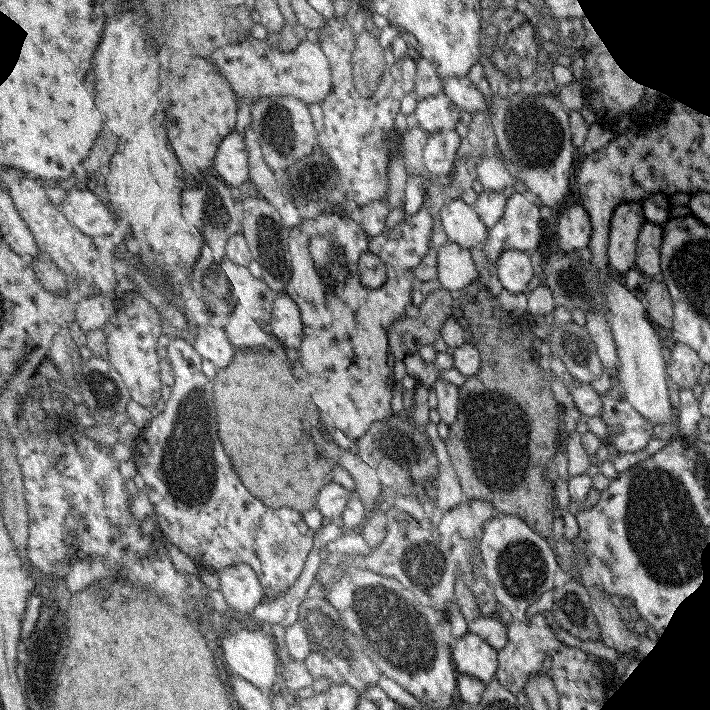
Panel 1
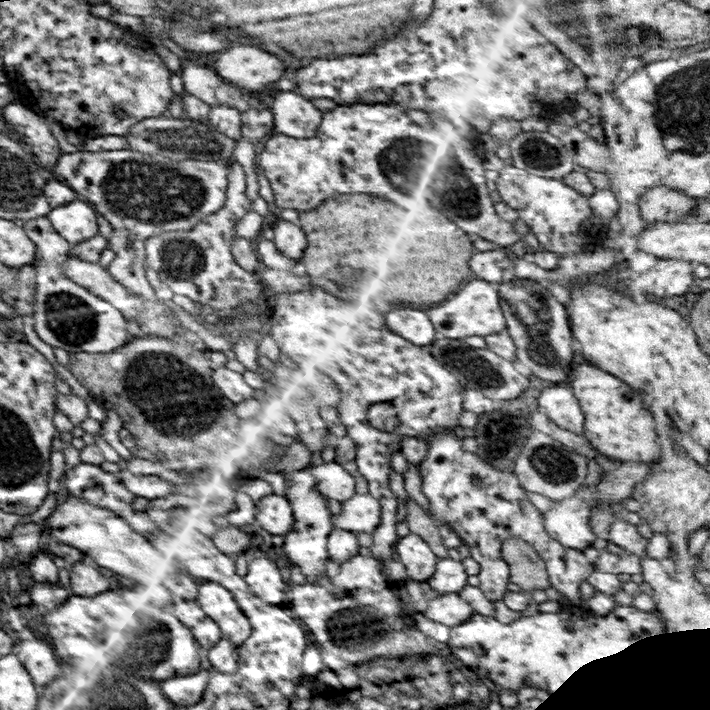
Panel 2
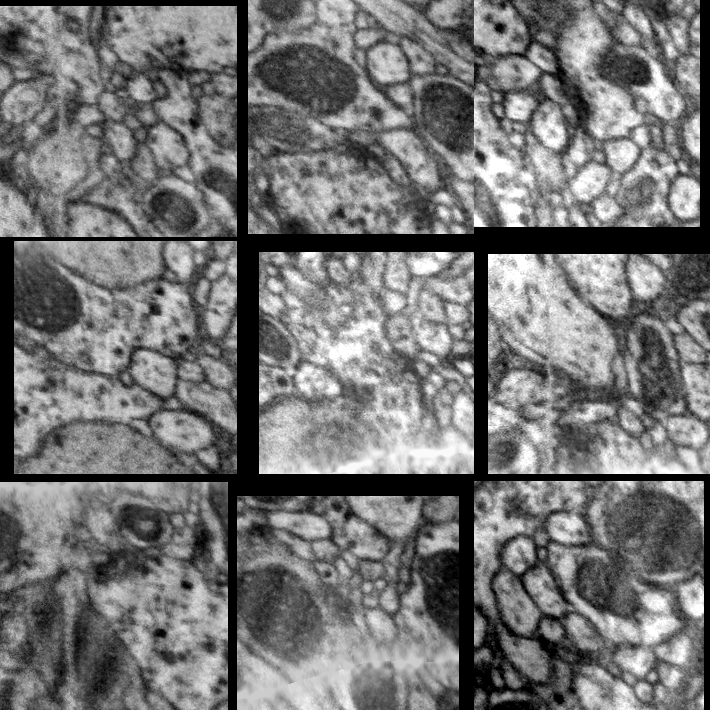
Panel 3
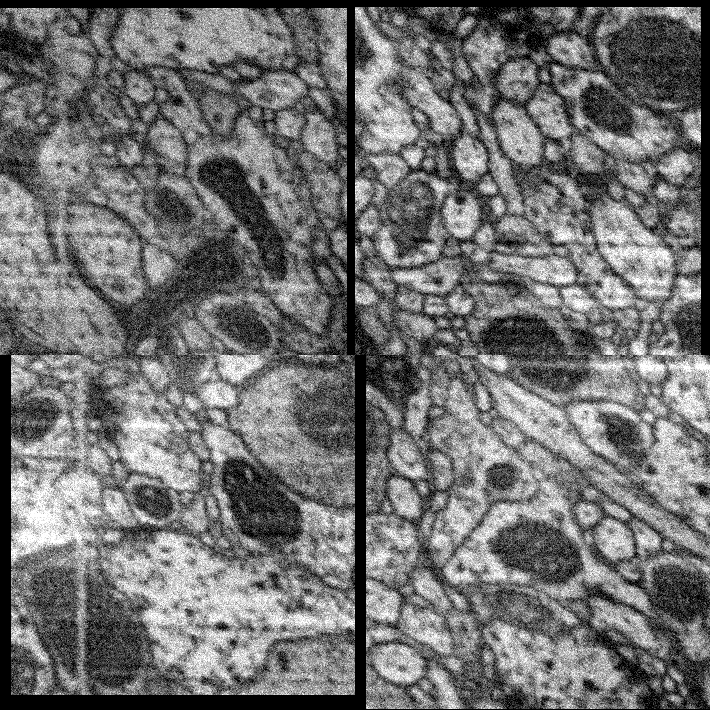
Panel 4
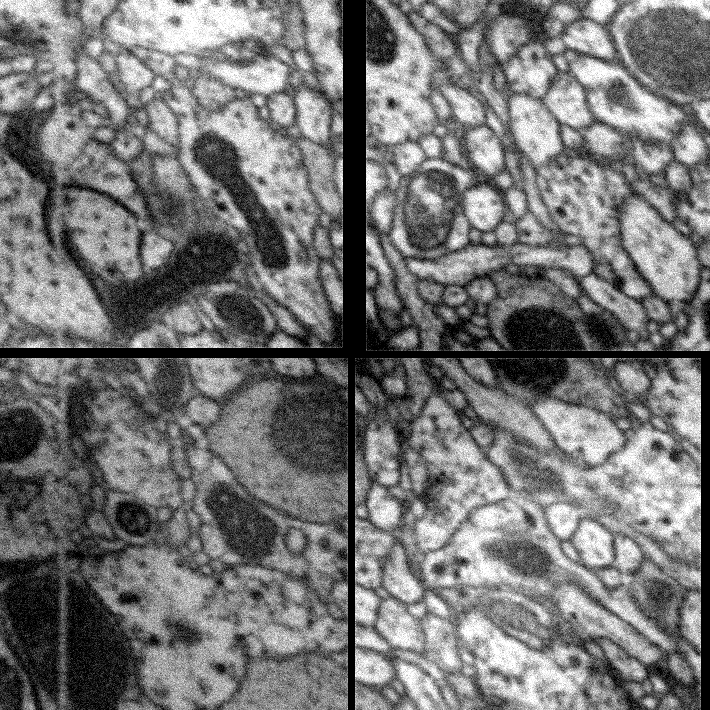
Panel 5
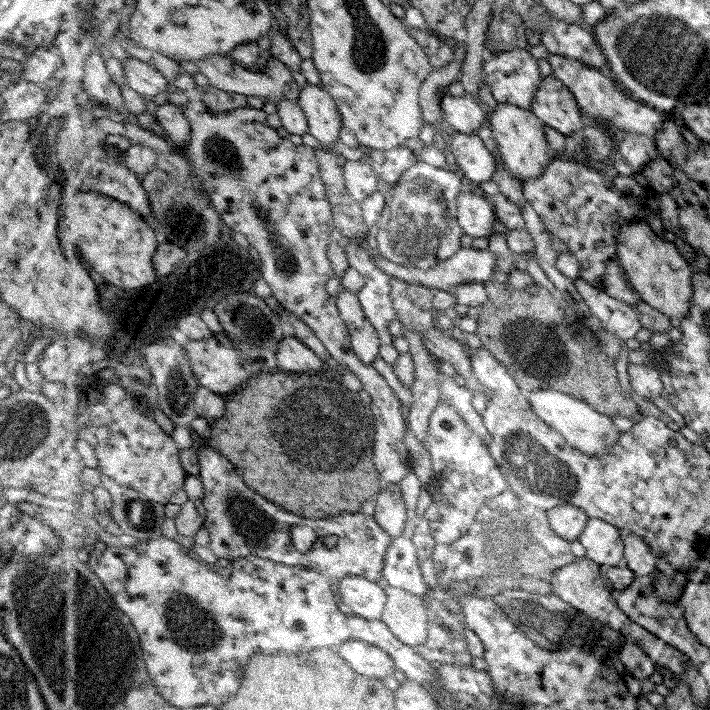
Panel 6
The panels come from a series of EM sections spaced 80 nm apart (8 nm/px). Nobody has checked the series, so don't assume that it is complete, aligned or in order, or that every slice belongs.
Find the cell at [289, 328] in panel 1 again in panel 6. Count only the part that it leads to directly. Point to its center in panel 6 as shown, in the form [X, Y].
[294, 355]

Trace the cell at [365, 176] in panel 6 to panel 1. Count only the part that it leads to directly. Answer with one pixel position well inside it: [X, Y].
[463, 226]

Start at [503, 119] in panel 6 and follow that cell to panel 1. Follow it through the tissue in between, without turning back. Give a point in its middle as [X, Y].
[628, 221]

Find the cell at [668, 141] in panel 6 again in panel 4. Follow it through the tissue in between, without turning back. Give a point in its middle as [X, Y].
[676, 167]

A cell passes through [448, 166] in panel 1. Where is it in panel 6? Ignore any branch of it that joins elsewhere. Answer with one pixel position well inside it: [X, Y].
[326, 123]

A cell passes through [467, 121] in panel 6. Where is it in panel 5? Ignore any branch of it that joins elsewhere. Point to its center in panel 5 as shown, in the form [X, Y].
[468, 109]

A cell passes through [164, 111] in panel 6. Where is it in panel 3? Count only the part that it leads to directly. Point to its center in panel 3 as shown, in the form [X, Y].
[171, 151]

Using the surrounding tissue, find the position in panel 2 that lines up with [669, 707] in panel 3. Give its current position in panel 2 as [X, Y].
[48, 545]

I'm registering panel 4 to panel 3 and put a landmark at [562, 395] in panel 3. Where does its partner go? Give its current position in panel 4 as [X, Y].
[94, 362]

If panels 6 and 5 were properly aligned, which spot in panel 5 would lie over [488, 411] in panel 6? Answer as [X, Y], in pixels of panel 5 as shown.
[478, 414]

